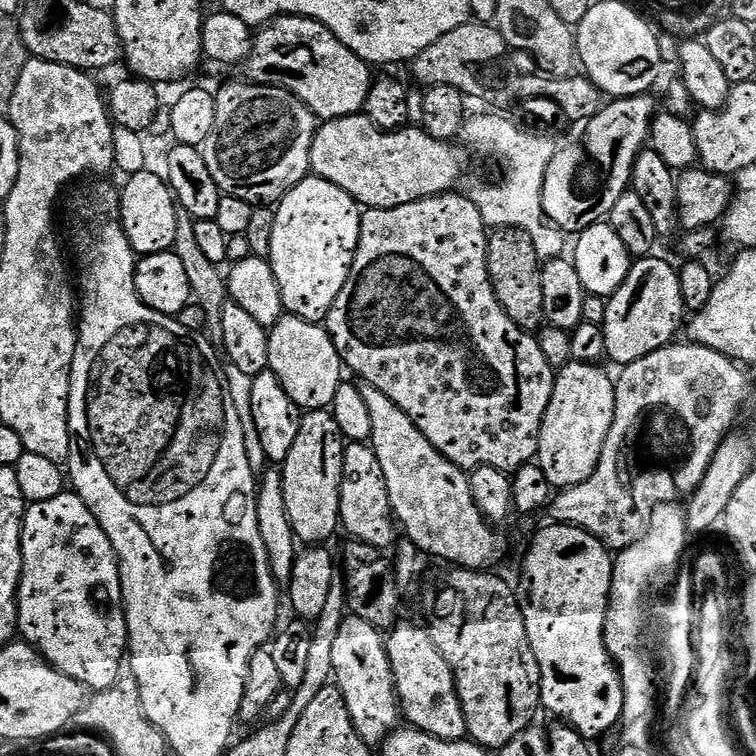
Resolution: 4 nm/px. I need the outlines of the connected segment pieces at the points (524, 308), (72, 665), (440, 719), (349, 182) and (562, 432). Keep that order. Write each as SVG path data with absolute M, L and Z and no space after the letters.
M498 228L488 237L488 269L494 294L506 310L510 322L514 322L524 332L539 333L545 327L542 310L542 257L534 246L530 234L520 228Z
M65 490L58 494L58 498L50 498L50 502L27 505L24 513L24 529L22 530L22 578L20 579L20 627L18 632L53 668L74 678L83 684L85 689L91 690L93 693L105 692L107 688L114 686L114 682L118 682L120 677L120 669L125 667L128 651L128 623L124 617L120 564L116 560L116 551L110 538L106 538L102 526L88 509L88 504L82 502L82 498L77 496L75 491Z
M400 622L387 633L388 661L396 679L396 695L403 719L413 728L439 740L464 740L468 736L466 718L460 705L456 680L446 658L431 640L427 627Z
M357 114L325 120L317 127L311 171L346 190L365 209L392 208L453 191L468 168L467 155L459 143L430 138L419 126L384 132L368 116Z
M573 360L556 372L554 394L550 406L546 406L546 418L542 418L540 441L536 460L542 474L553 489L573 488L598 466L609 447L608 435L616 421L616 380L603 372L600 364L583 364Z

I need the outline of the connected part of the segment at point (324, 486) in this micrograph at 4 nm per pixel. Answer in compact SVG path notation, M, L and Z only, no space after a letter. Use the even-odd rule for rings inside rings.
M308 410L300 417L298 438L290 446L284 463L279 469L282 478L282 498L286 498L286 514L294 530L297 541L304 546L320 546L335 534L340 523L340 491L342 490L342 462L344 461L345 438L338 422L328 410Z

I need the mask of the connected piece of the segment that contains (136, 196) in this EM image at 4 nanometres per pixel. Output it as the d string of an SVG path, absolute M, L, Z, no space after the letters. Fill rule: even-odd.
M136 172L125 182L124 188L122 184L119 194L120 224L137 257L173 251L178 231L178 205L167 179L161 173L159 176L156 172Z

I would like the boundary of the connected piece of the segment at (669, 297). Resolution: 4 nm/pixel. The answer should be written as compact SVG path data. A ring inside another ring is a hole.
M653 254L637 259L626 282L622 282L613 296L607 297L608 309L602 327L606 334L607 359L613 360L616 366L638 362L638 358L646 358L646 354L654 354L654 350L673 343L677 339L676 331L679 328L681 331L685 323L679 271L659 260L658 256Z

